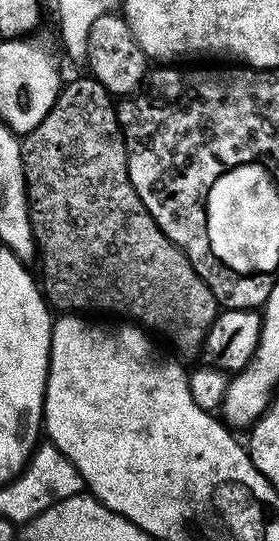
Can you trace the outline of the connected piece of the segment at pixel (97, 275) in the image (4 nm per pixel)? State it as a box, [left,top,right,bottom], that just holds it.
[22,74,218,357]

